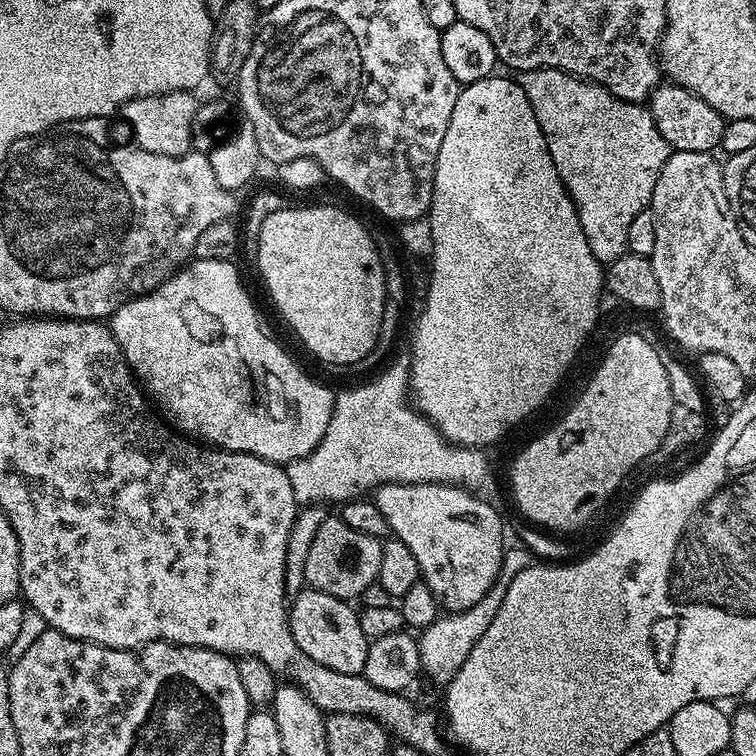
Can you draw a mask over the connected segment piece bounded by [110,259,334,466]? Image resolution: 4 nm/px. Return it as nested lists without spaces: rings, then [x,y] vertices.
[[[193,259],[187,266],[181,267],[175,274],[169,276],[164,283],[158,285],[153,292],[148,292],[144,296],[137,296],[135,300],[123,304],[110,318],[112,336],[118,342],[118,346],[124,355],[124,360],[132,370],[133,377],[142,385],[147,399],[151,403],[152,400],[156,403],[157,410],[155,409],[155,411],[177,433],[183,434],[196,442],[207,442],[209,445],[225,452],[245,452],[251,456],[269,460],[271,464],[287,466],[292,461],[312,453],[318,446],[322,434],[326,434],[326,426],[332,417],[334,392],[333,389],[328,389],[326,385],[319,384],[316,380],[311,380],[292,361],[291,354],[278,341],[271,340],[264,333],[264,328],[260,325],[260,316],[256,313],[256,304],[252,301],[251,294],[244,289],[244,284],[240,281],[240,272],[234,265],[235,263],[232,260]]]

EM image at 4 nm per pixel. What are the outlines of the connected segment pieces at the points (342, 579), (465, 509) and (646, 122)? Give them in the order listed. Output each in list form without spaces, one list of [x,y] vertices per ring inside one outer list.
[[[338,518],[326,519],[318,526],[306,554],[307,587],[322,590],[339,600],[355,601],[368,586],[379,581],[378,566],[382,566],[383,549],[377,537],[358,534],[358,530],[350,530],[350,526]]]
[[[381,484],[379,488],[375,489],[374,502],[378,506],[378,510],[382,510],[391,535],[395,537],[395,539],[406,542],[406,546],[410,546],[410,554],[414,554],[414,558],[418,558],[420,579],[423,584],[430,586],[437,605],[439,605],[445,613],[464,614],[467,608],[474,607],[476,603],[479,605],[481,601],[483,601],[484,595],[490,590],[490,586],[494,586],[494,582],[498,578],[506,547],[506,541],[504,541],[504,524],[500,521],[499,514],[496,513],[486,501],[479,500],[476,494],[473,494],[469,489],[455,484]]]
[[[539,68],[519,73],[518,83],[526,98],[530,98],[534,118],[538,118],[538,126],[542,126],[542,134],[546,138],[550,158],[554,158],[554,166],[574,202],[578,222],[582,222],[582,230],[594,258],[604,266],[614,263],[628,251],[630,222],[634,222],[634,217],[651,205],[654,182],[658,182],[658,174],[662,174],[662,166],[670,155],[666,138],[658,134],[658,126],[654,126],[654,118],[647,107],[627,104],[593,80],[581,80],[579,76],[562,70]]]

